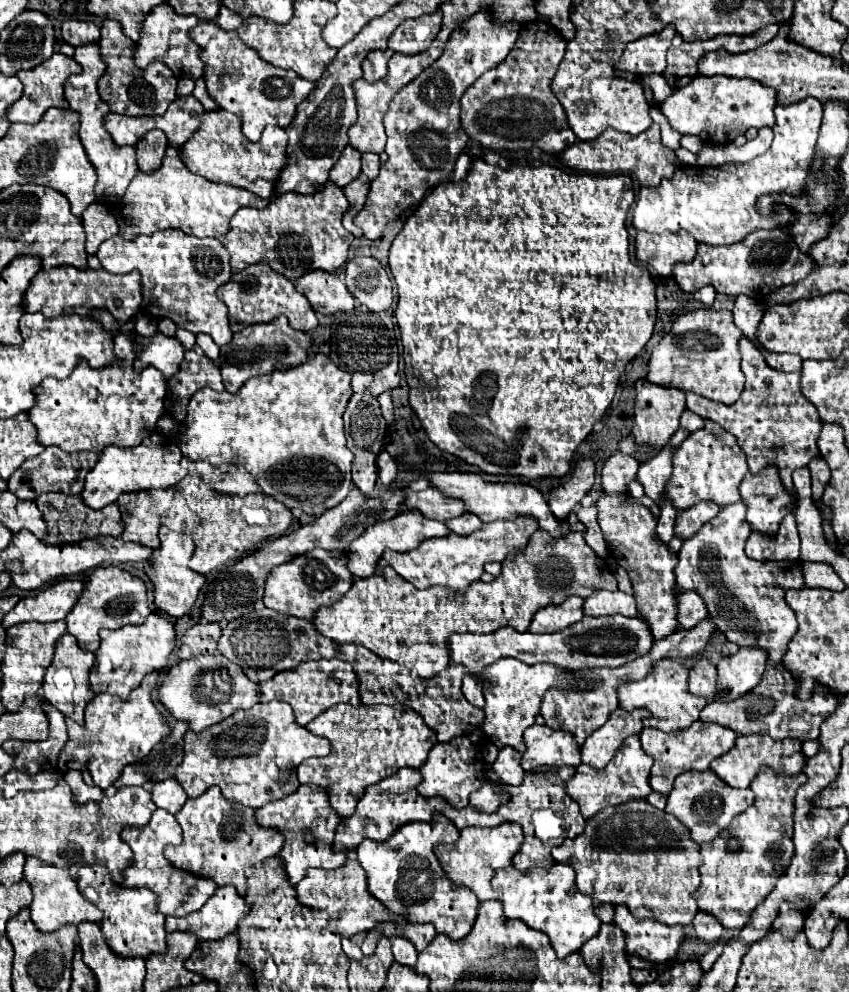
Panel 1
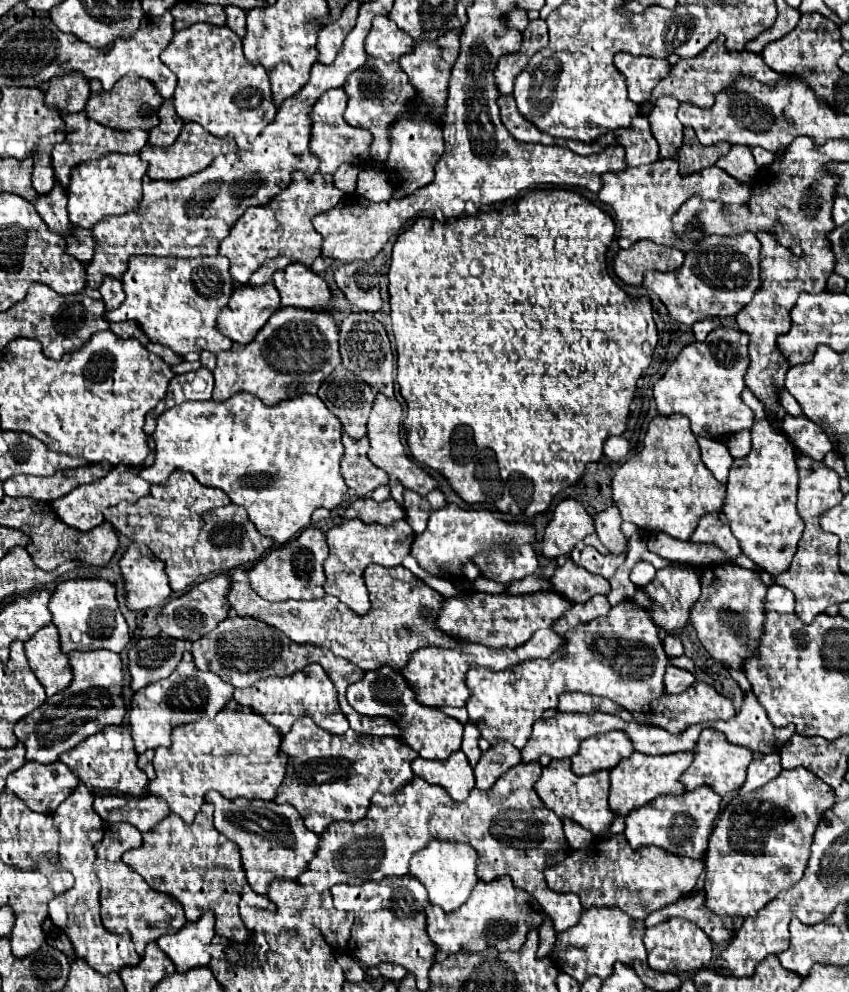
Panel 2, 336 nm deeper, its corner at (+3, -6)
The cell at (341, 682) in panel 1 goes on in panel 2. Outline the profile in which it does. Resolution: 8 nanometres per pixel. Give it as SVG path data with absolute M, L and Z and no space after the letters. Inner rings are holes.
M319 664L305 666L303 670L285 678L259 680L243 690L235 690L233 698L237 704L247 706L255 714L261 714L279 734L287 734L294 722L303 716L313 718L315 724L329 734L345 734L349 730L349 722L337 704L337 690Z

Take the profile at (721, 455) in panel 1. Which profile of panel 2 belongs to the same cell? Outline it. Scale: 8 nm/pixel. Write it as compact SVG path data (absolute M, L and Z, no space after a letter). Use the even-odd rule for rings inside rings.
M673 414L667 418L657 416L651 420L647 434L645 434L643 448L617 470L611 488L613 488L613 500L623 520L633 522L643 534L665 532L677 540L689 540L697 528L699 518L707 512L721 510L723 500L725 500L725 486L719 484L715 476L701 462L697 438L691 432L687 418L683 418L681 414Z

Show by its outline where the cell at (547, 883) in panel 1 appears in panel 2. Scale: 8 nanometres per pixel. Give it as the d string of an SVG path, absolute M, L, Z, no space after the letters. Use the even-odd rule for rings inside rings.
M503 876L493 882L479 882L471 892L471 898L457 910L445 912L439 906L427 904L427 934L439 952L485 952L489 946L499 952L521 950L529 928L539 928L543 922L543 908L521 888L515 888L511 878Z

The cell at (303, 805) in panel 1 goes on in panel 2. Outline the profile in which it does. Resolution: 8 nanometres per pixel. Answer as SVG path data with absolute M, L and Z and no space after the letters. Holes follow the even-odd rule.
M215 790L205 794L205 802L211 802L215 806L215 828L237 844L245 878L257 894L265 894L267 886L275 878L295 880L299 874L305 872L307 864L317 852L319 836L309 832L303 826L303 820L299 818L297 810L287 804L279 806L275 802L259 802L247 798L227 800Z

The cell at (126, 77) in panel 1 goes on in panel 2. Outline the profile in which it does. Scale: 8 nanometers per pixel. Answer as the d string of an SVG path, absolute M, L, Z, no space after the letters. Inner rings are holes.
M127 74L113 86L111 92L105 92L101 88L101 82L97 82L97 80L91 80L89 86L91 86L91 96L85 104L85 114L89 118L93 118L95 122L109 126L113 130L121 130L121 132L135 130L135 128L149 132L151 128L155 128L159 124L157 110L163 104L163 98L155 90L155 86L151 86L151 82L147 82L145 78L139 78L137 74Z

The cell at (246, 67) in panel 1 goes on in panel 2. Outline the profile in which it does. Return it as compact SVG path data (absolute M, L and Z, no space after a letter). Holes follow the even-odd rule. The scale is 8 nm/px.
M195 24L187 30L175 32L169 46L161 52L161 62L177 76L175 108L177 114L187 122L197 122L215 136L231 136L241 150L249 148L257 134L275 118L277 108L271 100L269 76L259 62L249 62L241 48L241 38L227 26L207 26Z

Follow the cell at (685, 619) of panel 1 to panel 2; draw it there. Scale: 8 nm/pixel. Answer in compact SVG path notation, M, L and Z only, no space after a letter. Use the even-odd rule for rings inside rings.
M667 634L663 638L663 650L667 654L667 658L675 658L675 656L681 656L683 654L683 644L681 644L681 638L677 634Z

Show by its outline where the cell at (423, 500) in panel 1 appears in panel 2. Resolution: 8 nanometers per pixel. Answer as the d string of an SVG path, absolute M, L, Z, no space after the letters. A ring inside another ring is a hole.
M361 498L361 500L355 500L347 510L345 510L345 518L351 520L351 518L359 518L367 524L391 524L395 520L401 520L405 514L403 514L403 508L393 500L385 500L385 502L375 502L373 498Z

